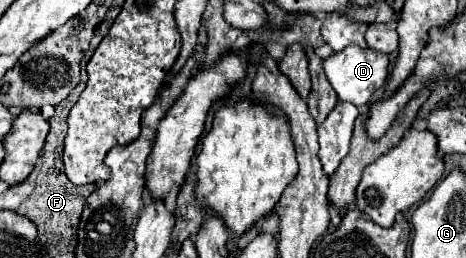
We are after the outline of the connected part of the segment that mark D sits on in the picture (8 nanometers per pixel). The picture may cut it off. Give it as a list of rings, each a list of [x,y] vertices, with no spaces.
[[[346,47],[346,51],[334,53],[326,59],[324,71],[340,101],[350,101],[356,107],[366,107],[372,101],[372,95],[386,87],[386,81],[390,77],[390,59],[386,53],[378,53],[374,49]]]

